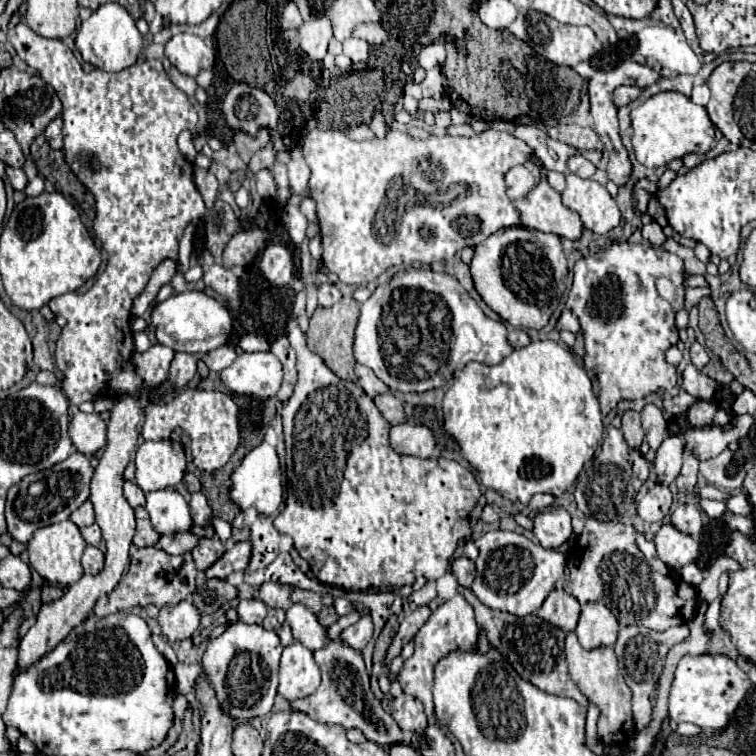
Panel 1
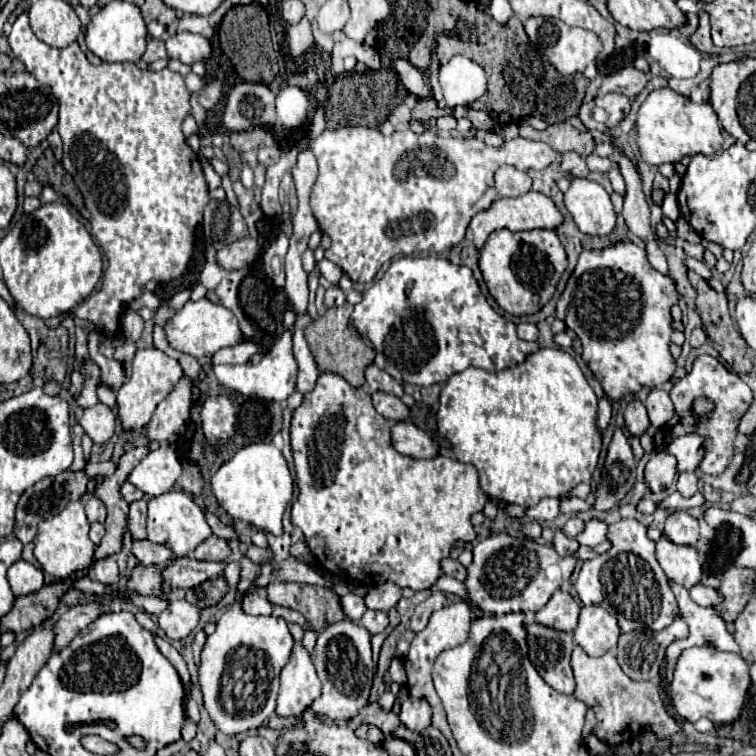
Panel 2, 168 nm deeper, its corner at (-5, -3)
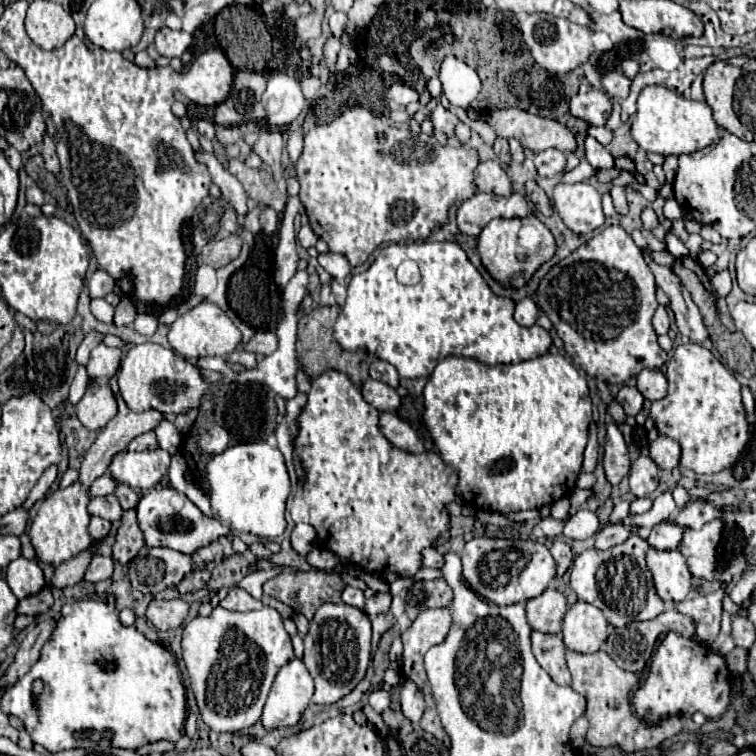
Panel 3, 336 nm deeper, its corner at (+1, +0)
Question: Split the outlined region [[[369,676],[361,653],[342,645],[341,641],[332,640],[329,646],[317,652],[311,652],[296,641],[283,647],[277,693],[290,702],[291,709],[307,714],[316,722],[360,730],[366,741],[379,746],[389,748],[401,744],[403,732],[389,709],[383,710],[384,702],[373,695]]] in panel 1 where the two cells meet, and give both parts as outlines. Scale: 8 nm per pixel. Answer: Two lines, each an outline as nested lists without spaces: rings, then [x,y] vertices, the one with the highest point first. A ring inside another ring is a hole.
[[[332,640],[326,648],[314,652],[314,659],[321,672],[320,686],[310,696],[291,701],[291,709],[307,714],[312,720],[322,724],[360,730],[366,741],[375,742],[379,746],[389,748],[403,742],[403,732],[397,721],[393,719],[389,709],[383,710],[384,702],[377,700],[371,691],[370,674],[365,669],[361,653],[342,645],[341,641]]]
[[[297,641],[283,647],[278,677],[277,693],[289,702],[310,696],[322,680],[314,652]]]

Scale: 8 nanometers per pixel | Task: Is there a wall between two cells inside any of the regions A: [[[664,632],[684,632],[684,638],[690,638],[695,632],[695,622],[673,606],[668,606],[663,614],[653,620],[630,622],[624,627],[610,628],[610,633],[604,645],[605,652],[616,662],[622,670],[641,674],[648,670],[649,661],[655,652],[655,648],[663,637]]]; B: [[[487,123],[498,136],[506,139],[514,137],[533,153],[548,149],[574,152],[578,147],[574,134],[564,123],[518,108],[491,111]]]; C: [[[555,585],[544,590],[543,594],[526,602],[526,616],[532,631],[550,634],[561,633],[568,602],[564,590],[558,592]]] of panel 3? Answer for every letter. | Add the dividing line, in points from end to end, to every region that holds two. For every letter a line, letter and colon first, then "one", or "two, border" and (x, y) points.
A: one
B: one
C: one

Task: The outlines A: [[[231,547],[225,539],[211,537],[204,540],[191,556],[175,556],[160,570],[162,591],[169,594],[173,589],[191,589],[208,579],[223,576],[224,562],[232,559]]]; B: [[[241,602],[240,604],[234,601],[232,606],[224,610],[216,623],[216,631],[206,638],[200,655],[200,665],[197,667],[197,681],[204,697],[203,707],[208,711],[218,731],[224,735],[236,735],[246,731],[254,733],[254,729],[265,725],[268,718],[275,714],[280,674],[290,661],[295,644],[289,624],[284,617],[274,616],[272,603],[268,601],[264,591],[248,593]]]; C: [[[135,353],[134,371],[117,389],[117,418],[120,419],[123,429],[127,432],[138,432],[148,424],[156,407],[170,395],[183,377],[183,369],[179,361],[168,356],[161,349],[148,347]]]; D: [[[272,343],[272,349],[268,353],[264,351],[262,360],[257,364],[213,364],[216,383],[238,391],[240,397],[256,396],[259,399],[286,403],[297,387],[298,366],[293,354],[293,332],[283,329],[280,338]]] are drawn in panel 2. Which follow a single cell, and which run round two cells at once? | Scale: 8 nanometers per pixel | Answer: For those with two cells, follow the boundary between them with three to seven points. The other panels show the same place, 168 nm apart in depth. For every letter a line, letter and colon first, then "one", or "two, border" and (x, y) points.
A: two, border (191, 556), (199, 560), (223, 562)
B: two, border (241, 604), (241, 608), (248, 614), (272, 614)
C: one
D: one

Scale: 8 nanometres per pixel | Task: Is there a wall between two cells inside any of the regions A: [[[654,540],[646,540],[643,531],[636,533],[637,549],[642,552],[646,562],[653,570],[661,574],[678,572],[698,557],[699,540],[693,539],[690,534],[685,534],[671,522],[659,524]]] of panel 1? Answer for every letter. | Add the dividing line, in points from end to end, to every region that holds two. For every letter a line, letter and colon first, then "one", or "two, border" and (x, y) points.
A: two, border (652, 541), (658, 557), (671, 571)

